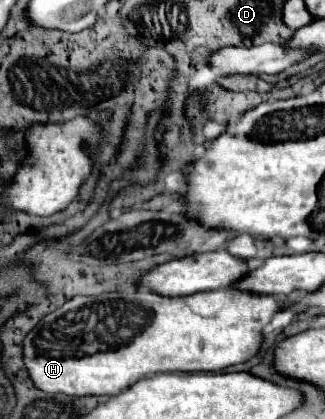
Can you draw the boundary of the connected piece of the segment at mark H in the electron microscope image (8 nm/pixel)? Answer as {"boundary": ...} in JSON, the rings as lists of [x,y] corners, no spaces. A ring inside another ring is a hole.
{"boundary":[[[233,287],[181,297],[163,297],[149,291],[137,291],[131,295],[103,293],[97,297],[73,297],[63,307],[45,315],[25,337],[25,365],[35,387],[47,393],[65,393],[73,397],[117,395],[135,381],[157,373],[221,371],[229,365],[253,359],[263,343],[263,325],[283,309],[287,309],[287,303],[277,301],[275,297]]]}

